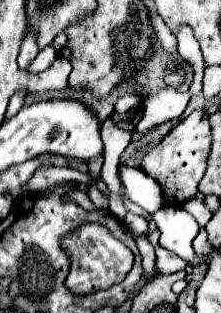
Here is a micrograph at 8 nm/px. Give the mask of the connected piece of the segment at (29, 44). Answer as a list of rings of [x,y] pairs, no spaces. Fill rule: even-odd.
[[[24,36],[22,40],[22,46],[20,46],[20,54],[18,54],[18,68],[20,70],[28,70],[30,62],[36,58],[38,54],[38,46],[36,46],[36,36]]]

